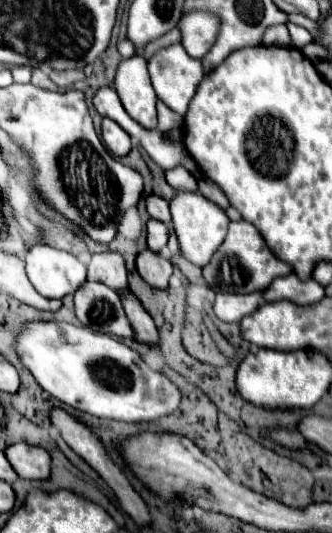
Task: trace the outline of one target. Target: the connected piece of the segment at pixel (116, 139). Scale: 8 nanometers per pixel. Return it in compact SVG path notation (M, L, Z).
M103 119L101 121L101 137L103 137L103 143L105 147L117 155L117 157L123 157L129 153L131 149L131 139L129 135L113 121L113 119Z

